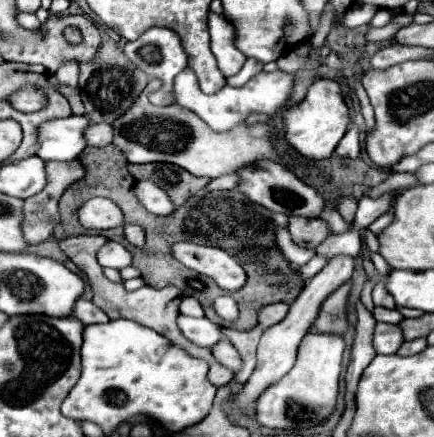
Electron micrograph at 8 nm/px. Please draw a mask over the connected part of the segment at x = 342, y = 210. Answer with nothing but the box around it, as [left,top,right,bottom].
[337,198,357,222]

